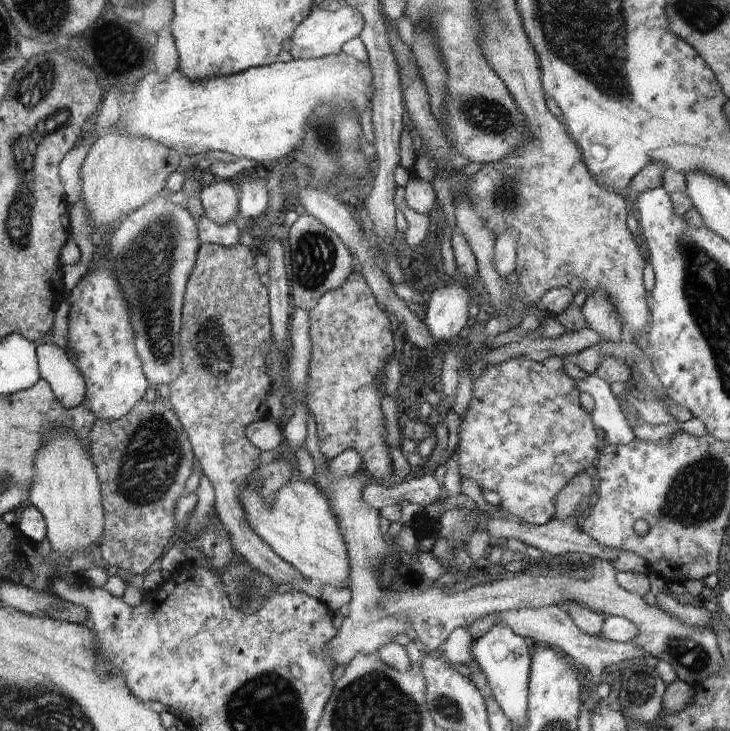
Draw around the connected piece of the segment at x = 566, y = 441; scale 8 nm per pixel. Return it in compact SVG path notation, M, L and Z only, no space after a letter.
M551 356L541 363L535 360L528 360L528 358L512 358L512 360L506 360L502 364L496 364L496 366L485 366L484 372L480 378L476 378L472 383L472 400L468 406L466 416L458 428L458 464L459 472L464 478L472 478L480 488L486 488L494 494L500 496L500 506L504 507L506 511L510 512L512 516L517 516L522 519L523 522L532 525L543 525L549 520L554 519L554 498L556 494L576 476L591 466L598 458L600 449L604 444L602 434L598 431L598 428L590 418L590 414L587 414L580 406L580 390L576 386L576 380L570 378L566 372L564 372L564 359L558 358L558 356Z

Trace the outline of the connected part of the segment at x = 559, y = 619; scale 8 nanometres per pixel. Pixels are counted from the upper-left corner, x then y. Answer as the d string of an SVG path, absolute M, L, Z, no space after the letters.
M547 606L546 608L527 608L527 609L510 609L506 611L492 612L480 620L476 620L474 624L468 624L464 626L468 630L468 634L472 637L472 640L480 638L483 634L486 634L489 630L492 630L492 626L500 626L500 624L506 624L508 630L512 630L514 634L522 636L527 641L533 644L543 644L550 647L556 646L560 650L564 650L568 656L572 656L577 664L580 664L582 668L588 670L596 682L605 668L610 664L618 664L625 660L632 660L637 657L649 656L645 654L642 648L636 646L634 642L619 643L616 641L604 640L599 636L588 636L584 634L574 624L574 620L570 616L569 612L564 606Z

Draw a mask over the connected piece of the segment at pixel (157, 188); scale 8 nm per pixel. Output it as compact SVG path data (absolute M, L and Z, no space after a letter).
M112 125L107 131L102 133L92 144L88 154L84 159L84 164L80 168L80 182L82 182L82 198L86 202L88 210L88 220L90 224L97 228L99 225L117 225L127 214L144 206L156 195L165 192L166 178L180 166L180 154L160 142L150 140L150 138L132 138L130 134L124 134L122 130L114 128Z

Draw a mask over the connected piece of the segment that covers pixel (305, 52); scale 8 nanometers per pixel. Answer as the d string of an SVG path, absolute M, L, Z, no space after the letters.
M345 2L334 12L322 10L318 6L312 9L312 12L294 29L290 37L292 50L290 54L294 59L318 59L328 55L336 55L341 51L342 46L360 36L364 28L364 16L360 10L350 8Z

